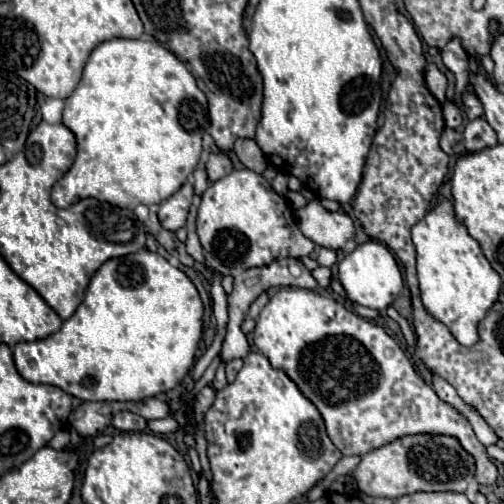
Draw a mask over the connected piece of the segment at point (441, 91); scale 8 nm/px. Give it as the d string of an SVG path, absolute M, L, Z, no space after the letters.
M429 65L425 69L425 79L427 79L427 87L433 93L433 97L443 103L445 101L445 89L447 89L447 77L435 65Z

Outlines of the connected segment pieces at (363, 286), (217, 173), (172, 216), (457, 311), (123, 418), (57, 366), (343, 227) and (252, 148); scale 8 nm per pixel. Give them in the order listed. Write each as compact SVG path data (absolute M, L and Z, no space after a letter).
M373 239L359 245L353 253L345 255L345 259L337 267L337 275L339 275L339 281L345 287L347 295L351 297L351 301L377 309L377 311L385 311L403 289L401 271L397 267L395 257L381 241L373 241Z
M211 153L207 157L205 167L209 173L209 181L217 181L217 179L221 179L233 171L233 163L231 163L227 153Z
M187 181L187 183L183 183L183 187L175 195L171 195L169 199L165 199L159 205L161 225L169 231L177 231L179 227L185 227L191 199L193 199L193 185Z
M441 201L431 213L413 227L416 249L416 272L419 277L421 301L429 315L449 327L453 337L471 347L479 339L479 323L489 313L489 307L499 299L503 289L501 277L483 257L479 243L455 219L449 201Z
M121 411L121 413L113 415L111 425L119 431L135 431L135 433L141 433L147 429L147 421L141 415L131 413L131 411Z
M139 251L135 255L109 259L91 277L83 303L63 321L63 327L33 343L17 343L13 359L19 375L29 383L61 387L83 401L141 401L165 393L181 383L195 361L203 333L203 303L189 277L171 267L161 255Z
M311 199L305 207L295 209L295 219L301 233L319 247L341 249L355 235L351 217L327 211L319 199Z
M237 139L235 153L237 153L239 161L255 173L263 173L263 169L269 165L267 157L263 155L263 151L259 149L259 145L253 139Z

